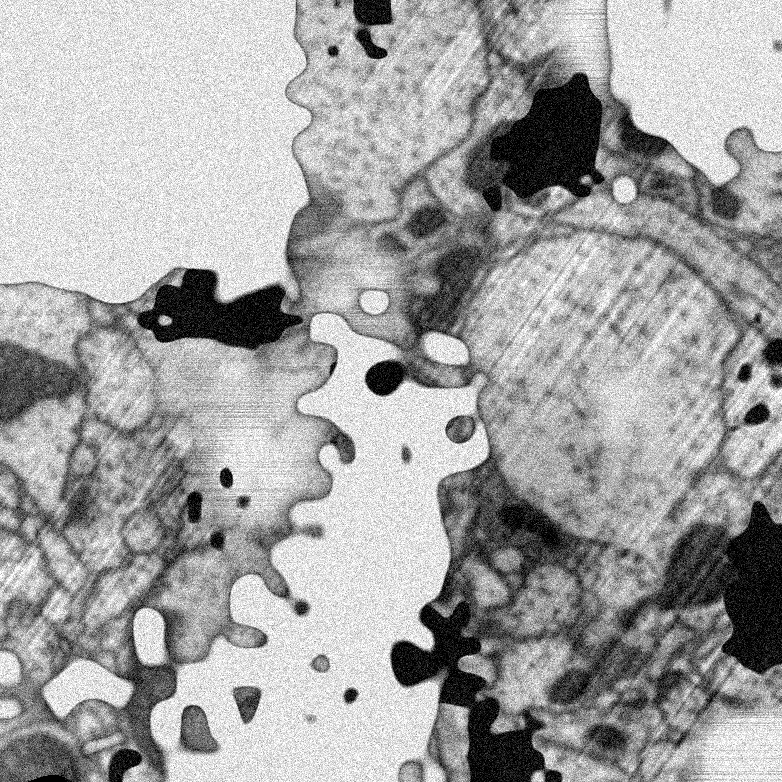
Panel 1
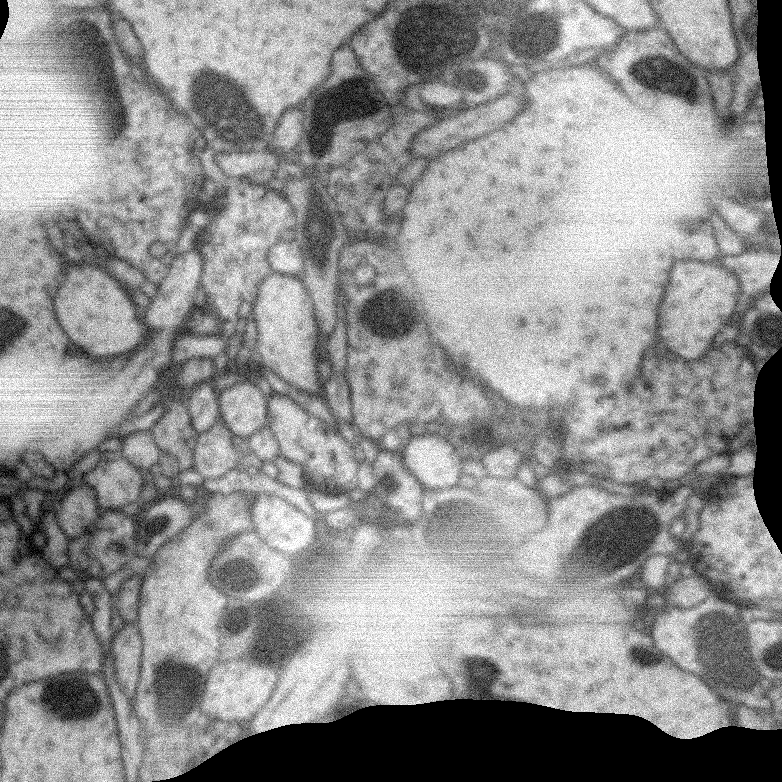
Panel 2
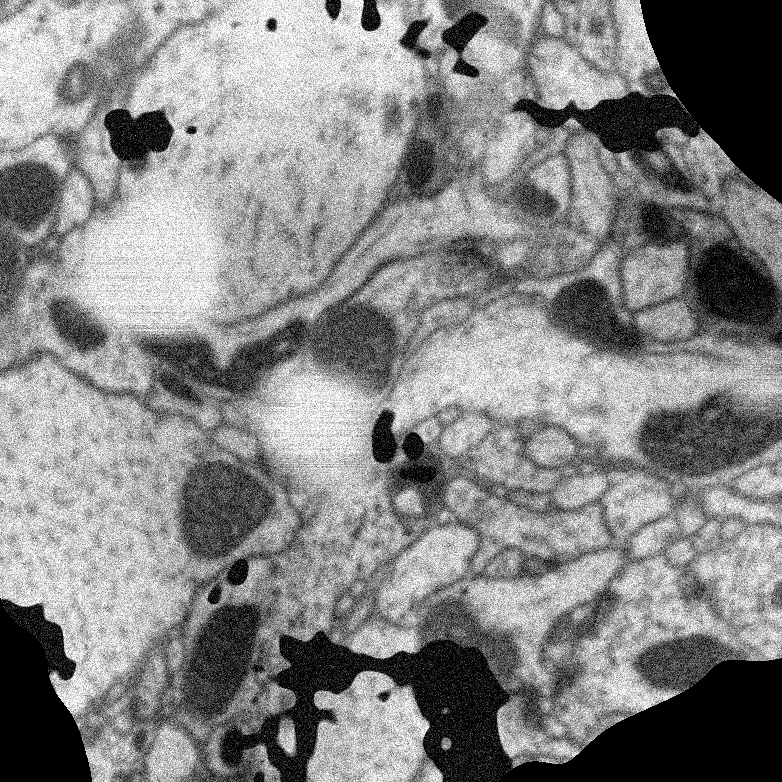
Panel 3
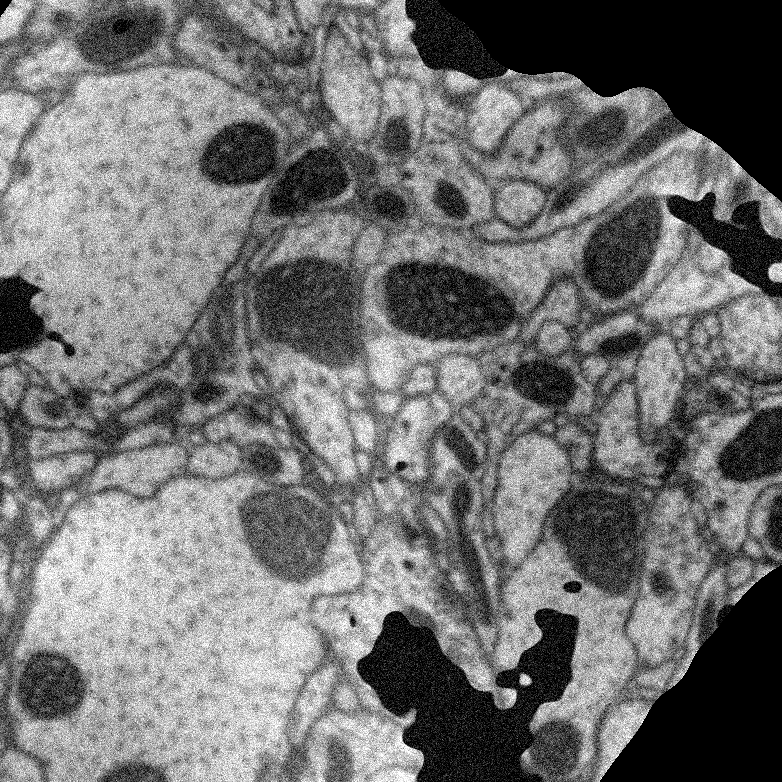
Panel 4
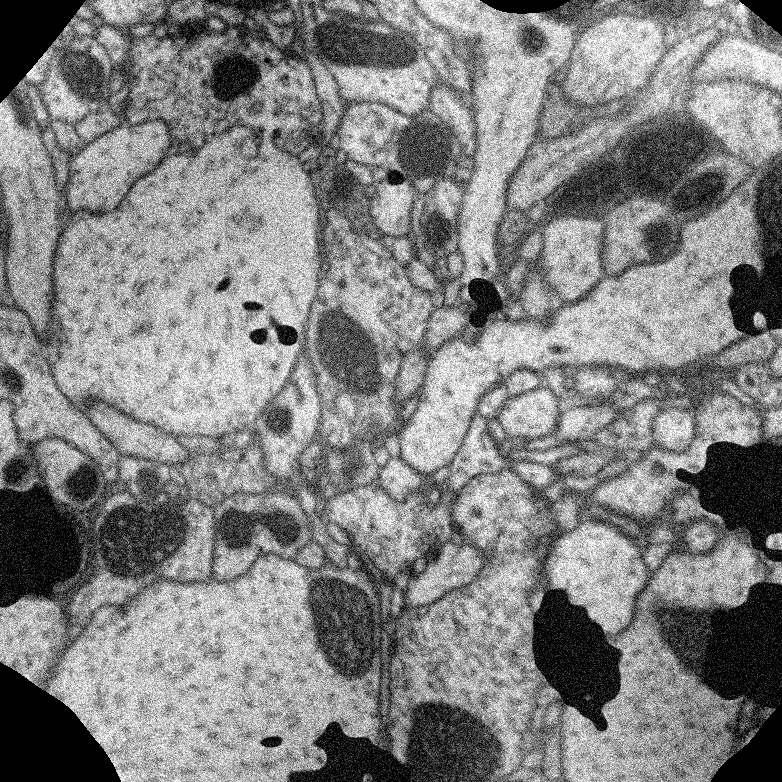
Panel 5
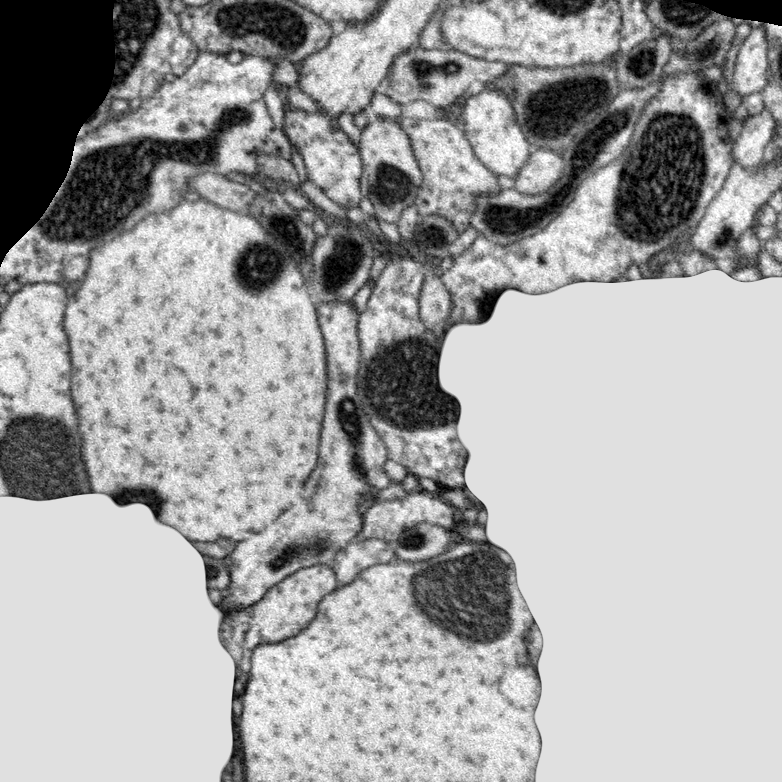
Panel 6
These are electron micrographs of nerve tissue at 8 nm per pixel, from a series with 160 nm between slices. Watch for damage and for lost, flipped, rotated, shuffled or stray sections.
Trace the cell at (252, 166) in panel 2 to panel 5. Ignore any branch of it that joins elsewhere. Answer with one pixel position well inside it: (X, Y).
(284, 428)

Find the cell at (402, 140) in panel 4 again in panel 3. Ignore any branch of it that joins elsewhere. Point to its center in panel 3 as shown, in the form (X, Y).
(541, 198)

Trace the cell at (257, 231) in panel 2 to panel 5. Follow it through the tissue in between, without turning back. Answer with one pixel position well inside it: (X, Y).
(383, 536)

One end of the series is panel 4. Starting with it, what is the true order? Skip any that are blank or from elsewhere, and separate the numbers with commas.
4, 6, 3, 1, 5, 2

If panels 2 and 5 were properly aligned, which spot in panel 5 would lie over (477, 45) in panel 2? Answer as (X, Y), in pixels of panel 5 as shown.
(119, 529)

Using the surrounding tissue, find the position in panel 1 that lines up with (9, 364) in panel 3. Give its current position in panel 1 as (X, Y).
(506, 96)

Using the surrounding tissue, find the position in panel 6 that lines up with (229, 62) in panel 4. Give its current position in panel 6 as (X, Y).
(184, 167)

